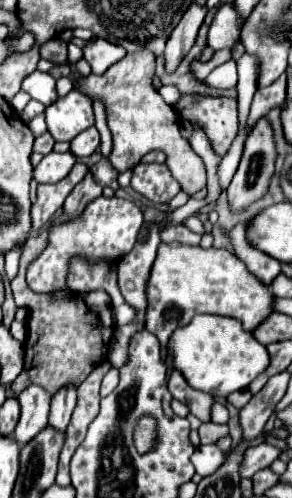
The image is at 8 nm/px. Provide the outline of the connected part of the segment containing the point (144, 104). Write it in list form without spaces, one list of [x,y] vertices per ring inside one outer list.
[[[136,50],[110,66],[104,74],[90,74],[82,78],[76,88],[90,98],[102,98],[106,102],[108,128],[112,132],[112,152],[108,160],[118,174],[134,168],[150,150],[162,150],[168,156],[172,176],[180,182],[184,192],[192,196],[206,186],[206,168],[202,158],[190,148],[188,140],[182,138],[180,116],[152,86],[154,70],[156,54],[150,50]]]

